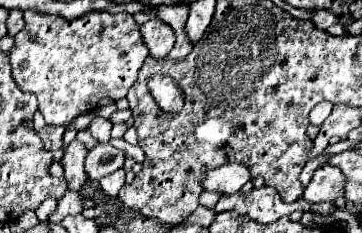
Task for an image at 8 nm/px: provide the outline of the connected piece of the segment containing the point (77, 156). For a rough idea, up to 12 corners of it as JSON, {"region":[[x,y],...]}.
{"region":[[79,141],[65,147],[61,165],[69,191],[87,181],[87,149]]}

